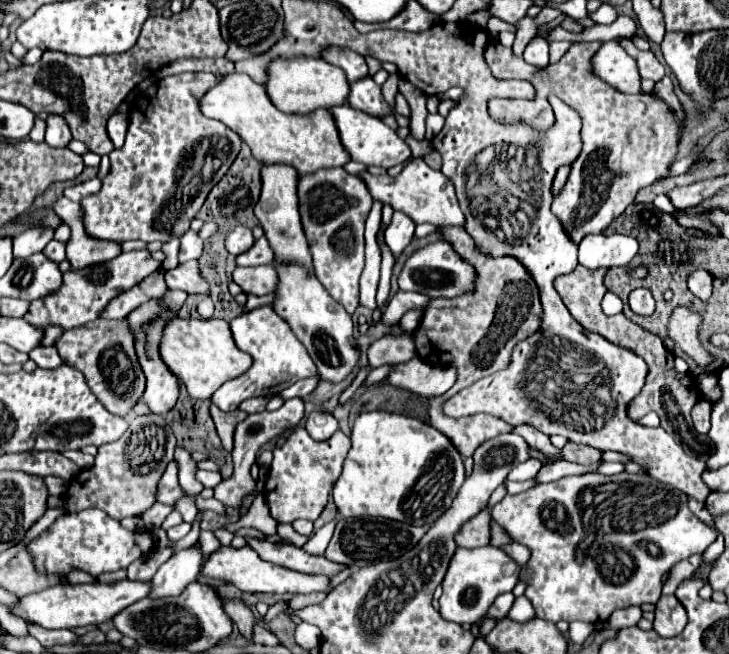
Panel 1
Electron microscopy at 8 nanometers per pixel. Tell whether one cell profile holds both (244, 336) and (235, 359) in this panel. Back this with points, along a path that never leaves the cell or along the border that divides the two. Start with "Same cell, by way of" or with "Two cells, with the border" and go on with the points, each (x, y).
Two cells, with the border (234, 379), (248, 371), (249, 366), (252, 366), (253, 359), (248, 353), (244, 353), (236, 347), (229, 324)

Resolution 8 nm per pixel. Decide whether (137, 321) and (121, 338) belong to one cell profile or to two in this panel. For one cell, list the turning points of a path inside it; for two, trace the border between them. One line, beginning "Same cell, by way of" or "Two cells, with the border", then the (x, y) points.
Two cells, with the border (125, 319), (128, 331), (135, 336), (136, 355), (146, 378), (142, 399)

